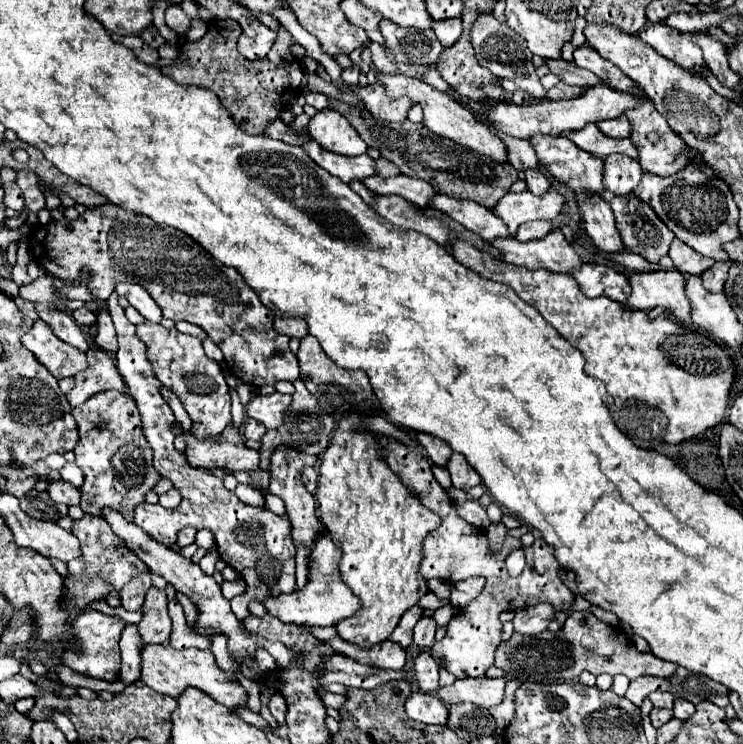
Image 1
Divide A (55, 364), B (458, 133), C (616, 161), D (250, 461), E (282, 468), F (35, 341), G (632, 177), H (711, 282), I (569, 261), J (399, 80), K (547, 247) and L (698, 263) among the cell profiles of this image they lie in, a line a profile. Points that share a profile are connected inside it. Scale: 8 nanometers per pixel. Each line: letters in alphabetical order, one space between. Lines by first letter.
A F
B J
C G
D
E
H
I K
L

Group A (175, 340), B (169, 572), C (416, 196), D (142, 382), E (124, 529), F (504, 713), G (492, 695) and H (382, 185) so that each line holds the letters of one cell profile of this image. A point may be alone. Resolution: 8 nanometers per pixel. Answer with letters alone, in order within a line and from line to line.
A
B E
C H
D
F
G

